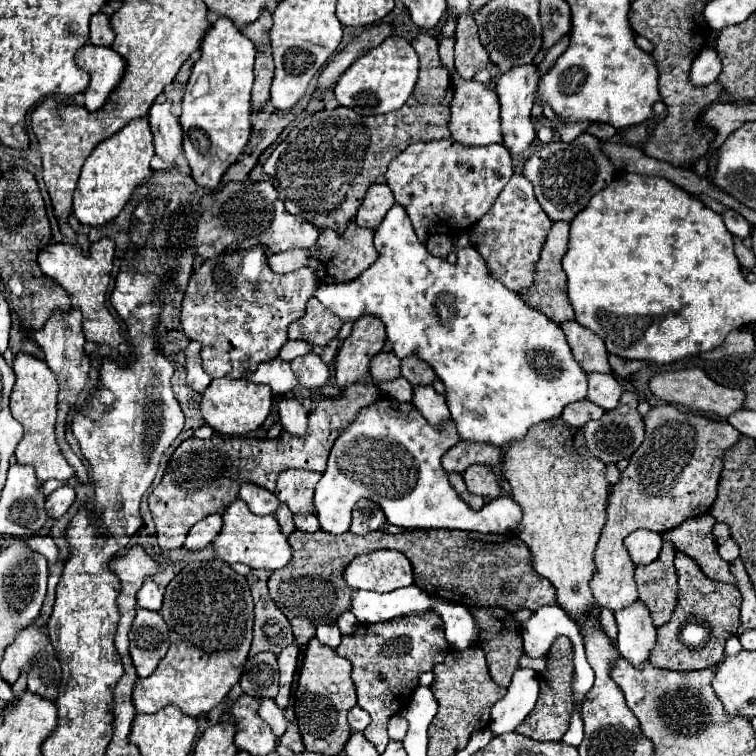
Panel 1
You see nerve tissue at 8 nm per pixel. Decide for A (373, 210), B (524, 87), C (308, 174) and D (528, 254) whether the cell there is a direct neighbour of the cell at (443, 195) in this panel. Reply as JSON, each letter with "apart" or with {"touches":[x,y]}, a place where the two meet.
{"A":{"touches":[391,191]},"B":{"touches":[505,148]},"C":{"touches":[409,145]},"D":{"touches":[493,203]}}

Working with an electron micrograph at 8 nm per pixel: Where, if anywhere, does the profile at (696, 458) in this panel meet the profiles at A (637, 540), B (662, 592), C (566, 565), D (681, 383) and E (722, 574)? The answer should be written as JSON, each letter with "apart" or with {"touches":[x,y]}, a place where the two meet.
{"A":{"touches":[629,534]},"B":{"touches":[635,582]},"C":{"touches":[595,548]},"D":{"touches":[672,405]},"E":{"touches":[684,522]}}

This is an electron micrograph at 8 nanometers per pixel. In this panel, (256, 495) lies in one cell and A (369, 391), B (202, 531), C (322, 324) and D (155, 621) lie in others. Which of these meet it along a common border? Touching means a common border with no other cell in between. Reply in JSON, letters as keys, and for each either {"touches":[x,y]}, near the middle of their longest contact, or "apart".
{"A":{"touches":[255,485]},"B":"apart","C":"apart","D":"apart"}

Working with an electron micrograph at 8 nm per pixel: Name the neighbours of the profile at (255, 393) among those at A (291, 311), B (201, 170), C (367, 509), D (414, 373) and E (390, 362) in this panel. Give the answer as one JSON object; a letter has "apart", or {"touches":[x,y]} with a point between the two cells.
{"A":{"touches":[230,376]},"B":"apart","C":"apart","D":"apart","E":"apart"}

